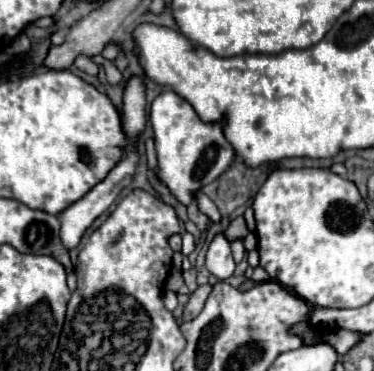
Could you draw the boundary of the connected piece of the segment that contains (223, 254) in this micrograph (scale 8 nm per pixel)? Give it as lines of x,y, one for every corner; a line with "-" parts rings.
217,235
211,245
209,251
205,255
205,267
211,275
215,275
217,279
229,279
235,271
235,261
231,255
231,247
229,241
223,235

